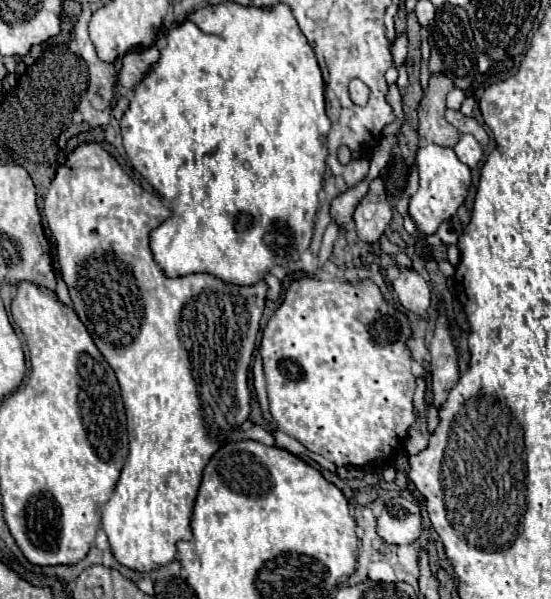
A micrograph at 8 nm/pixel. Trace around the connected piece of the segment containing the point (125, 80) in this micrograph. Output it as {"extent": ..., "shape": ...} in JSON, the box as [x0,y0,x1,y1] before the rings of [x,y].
{"extent":[119,45,159,89],"shape":[[[155,45],[141,49],[141,51],[127,53],[121,63],[119,83],[125,89],[135,89],[135,85],[139,85],[139,81],[143,81],[143,77],[149,73],[151,65],[155,65],[157,59],[159,59],[159,49]]]}

